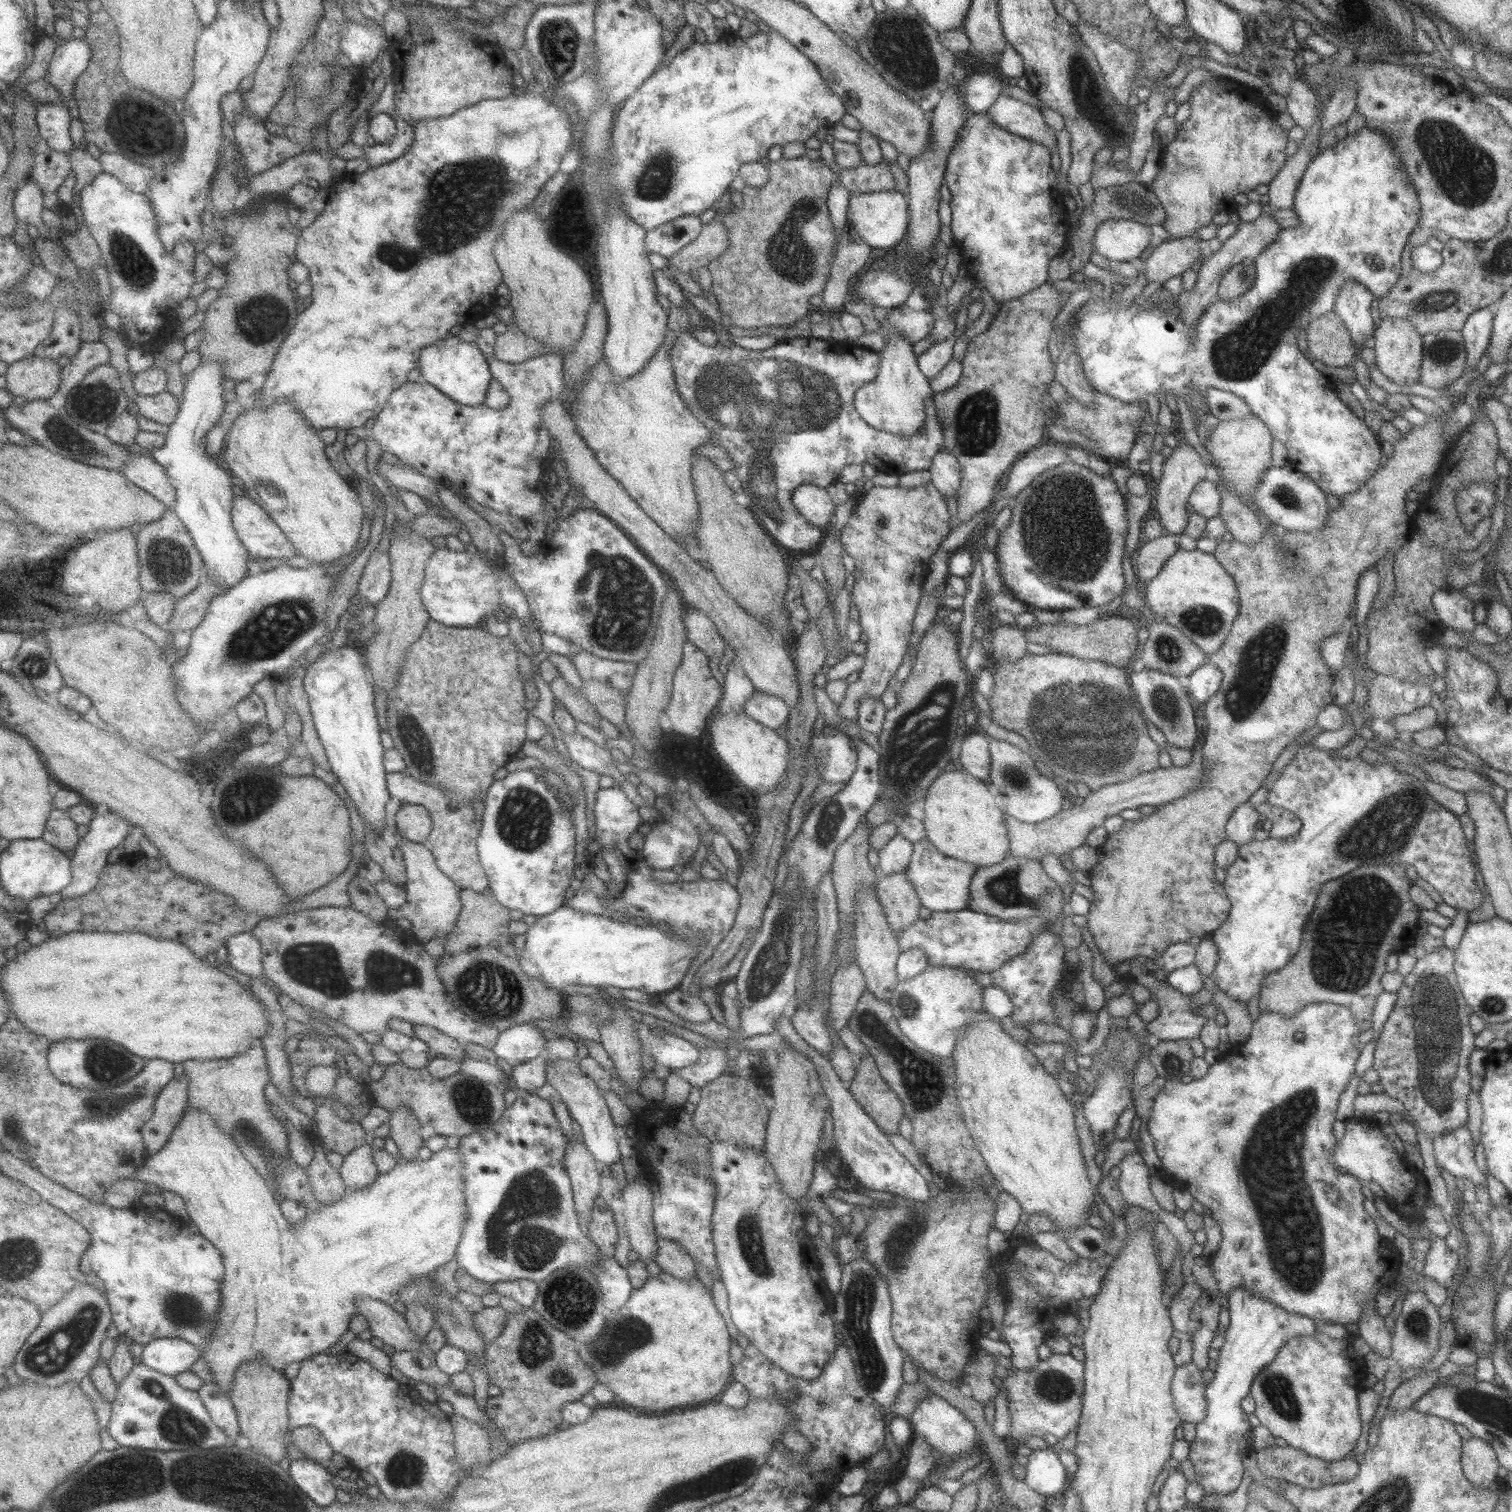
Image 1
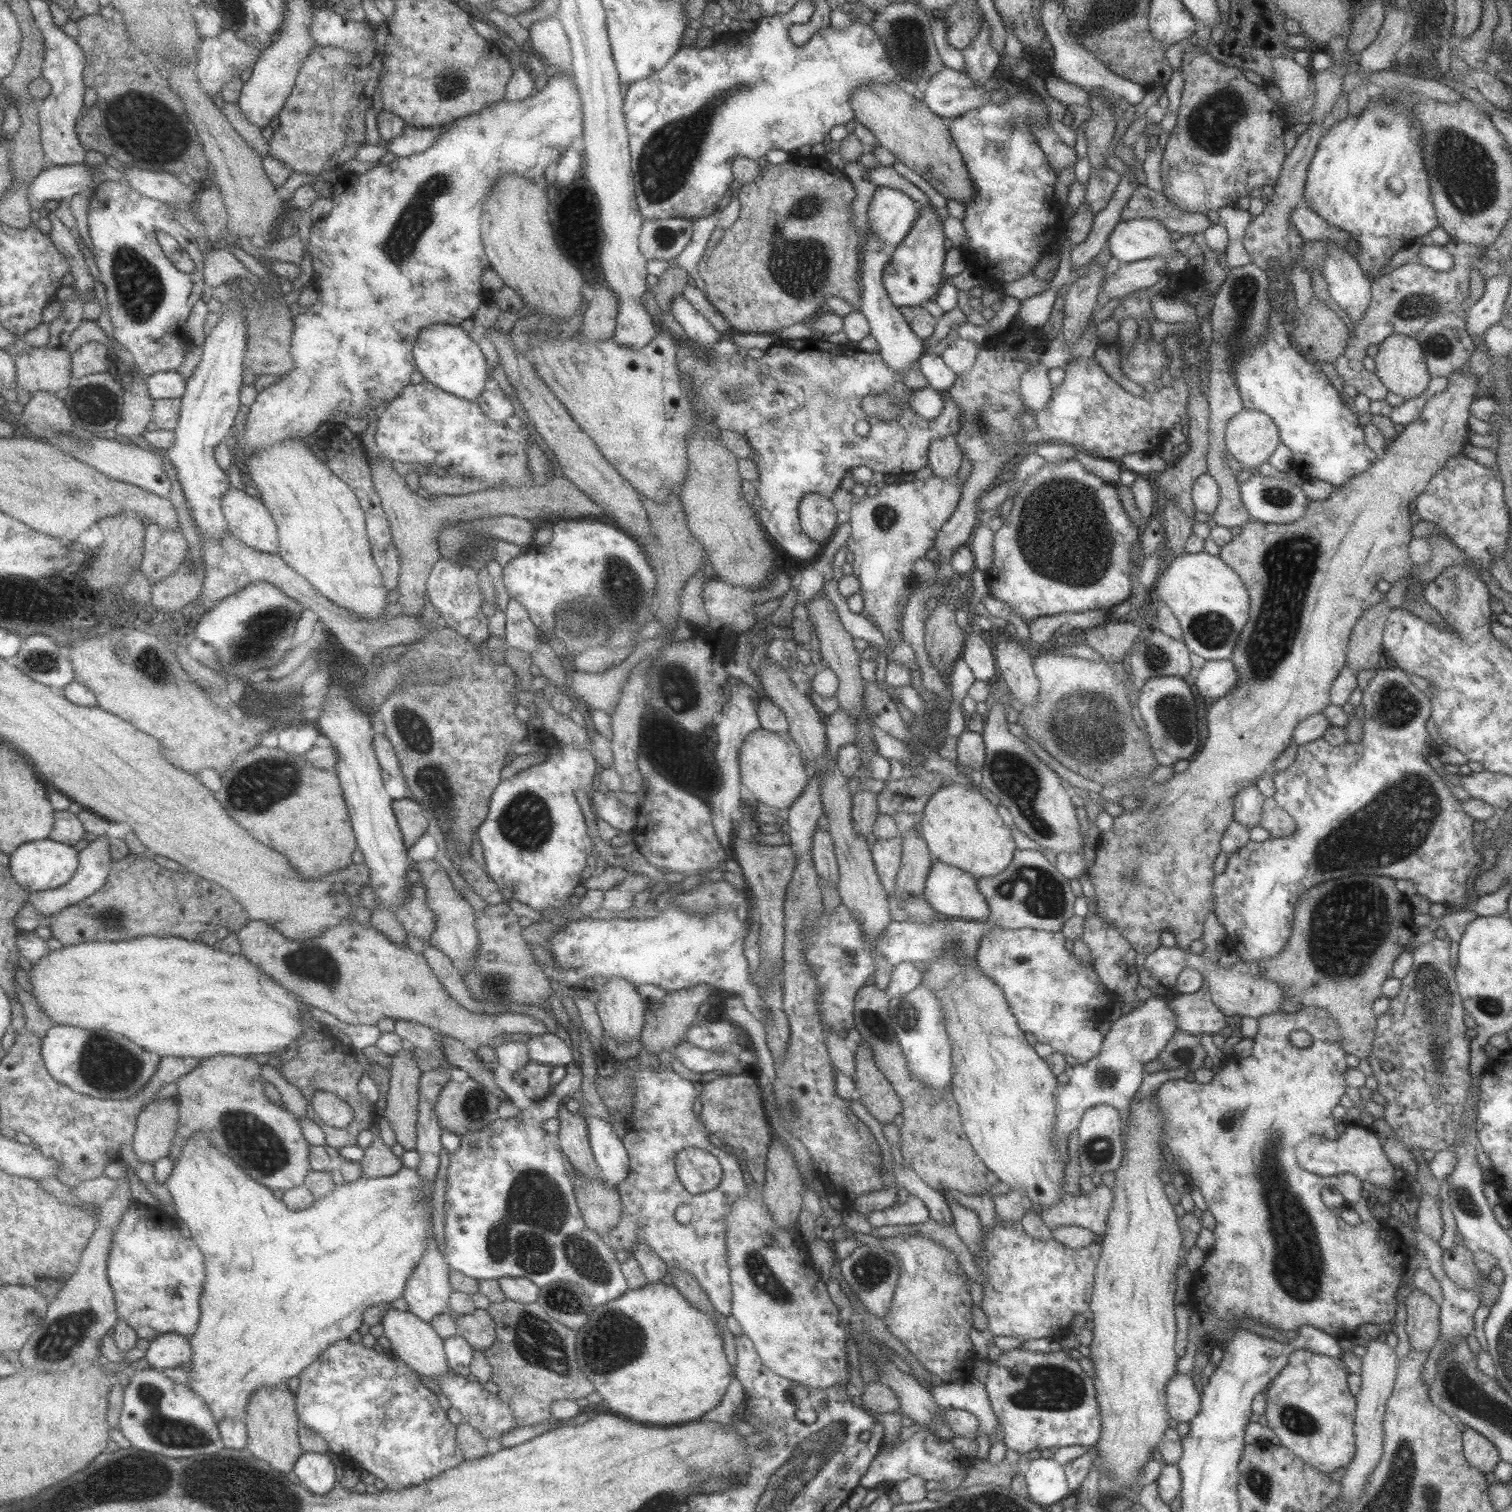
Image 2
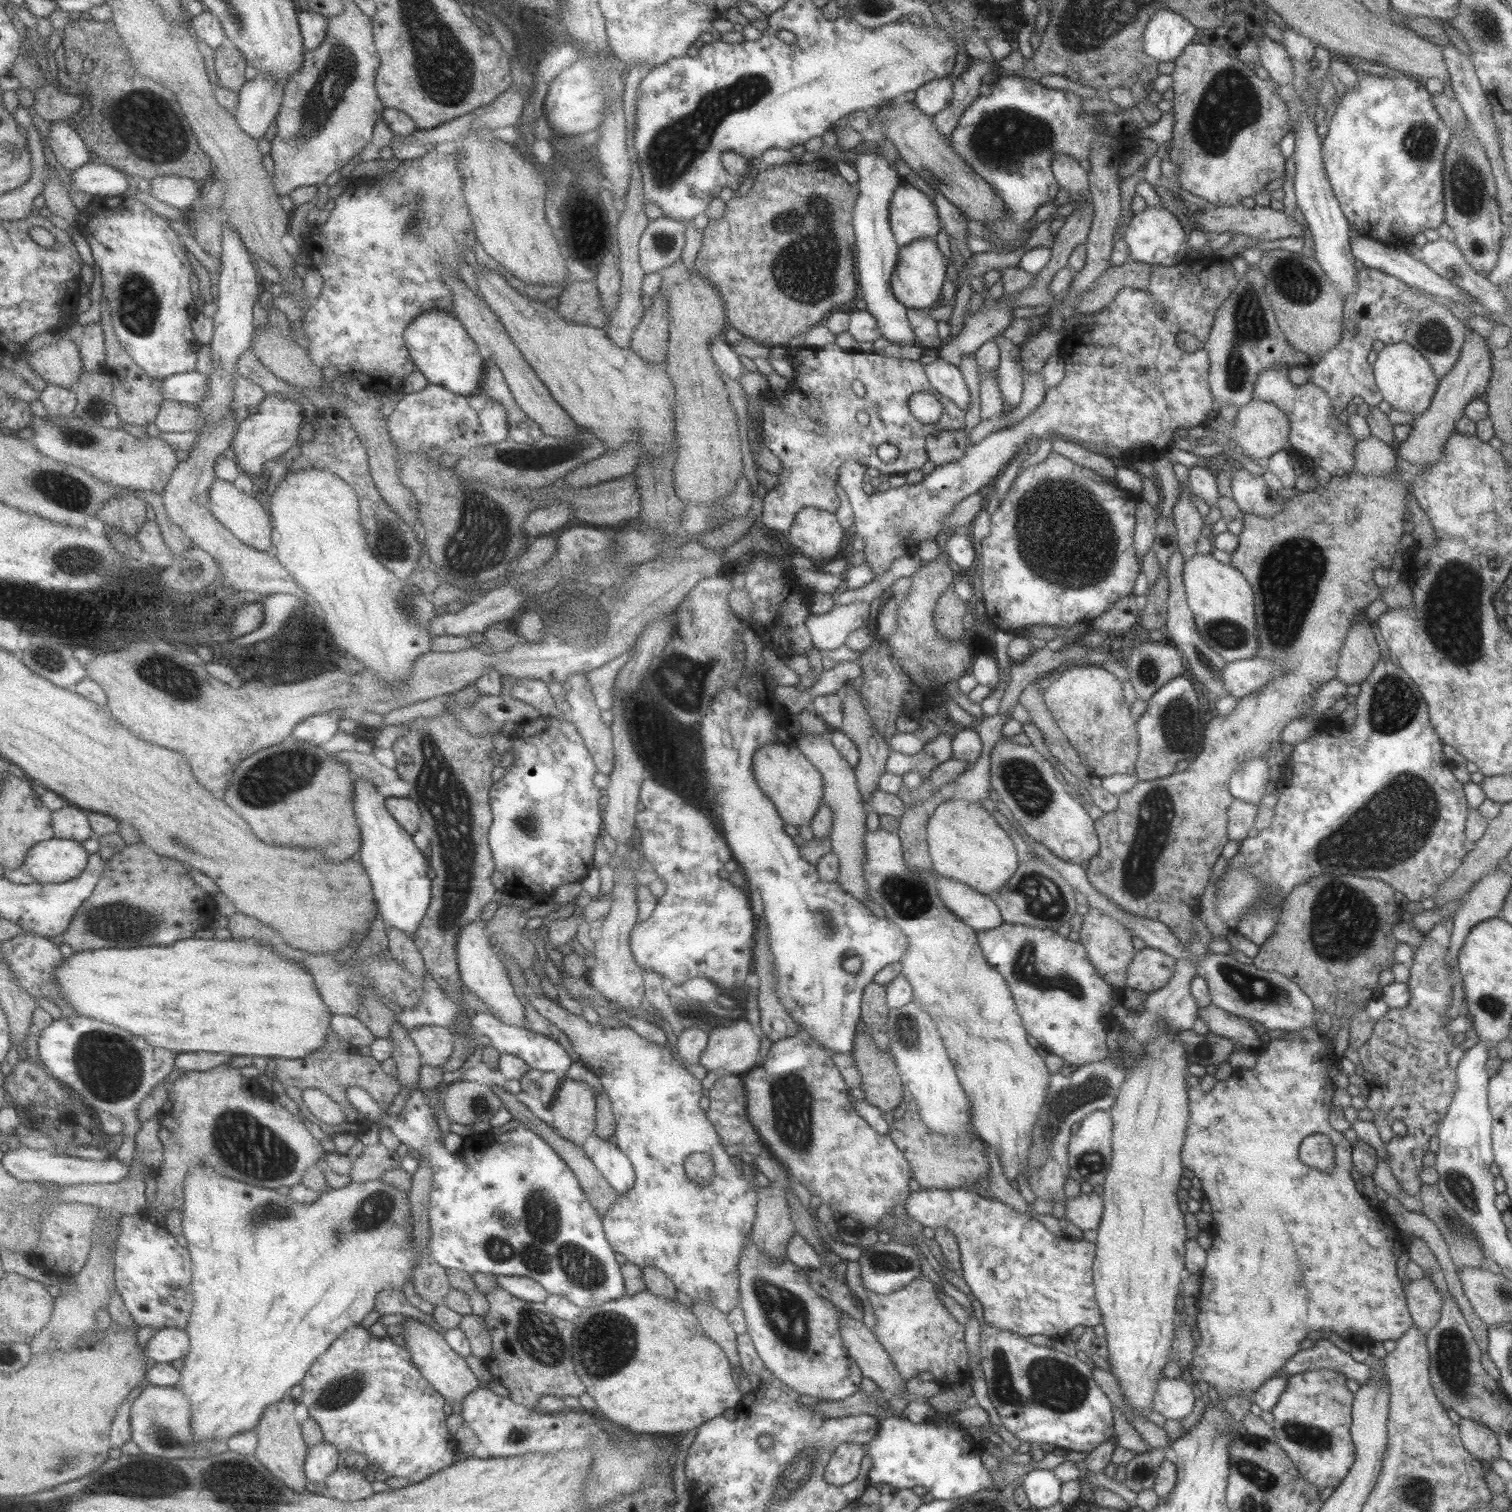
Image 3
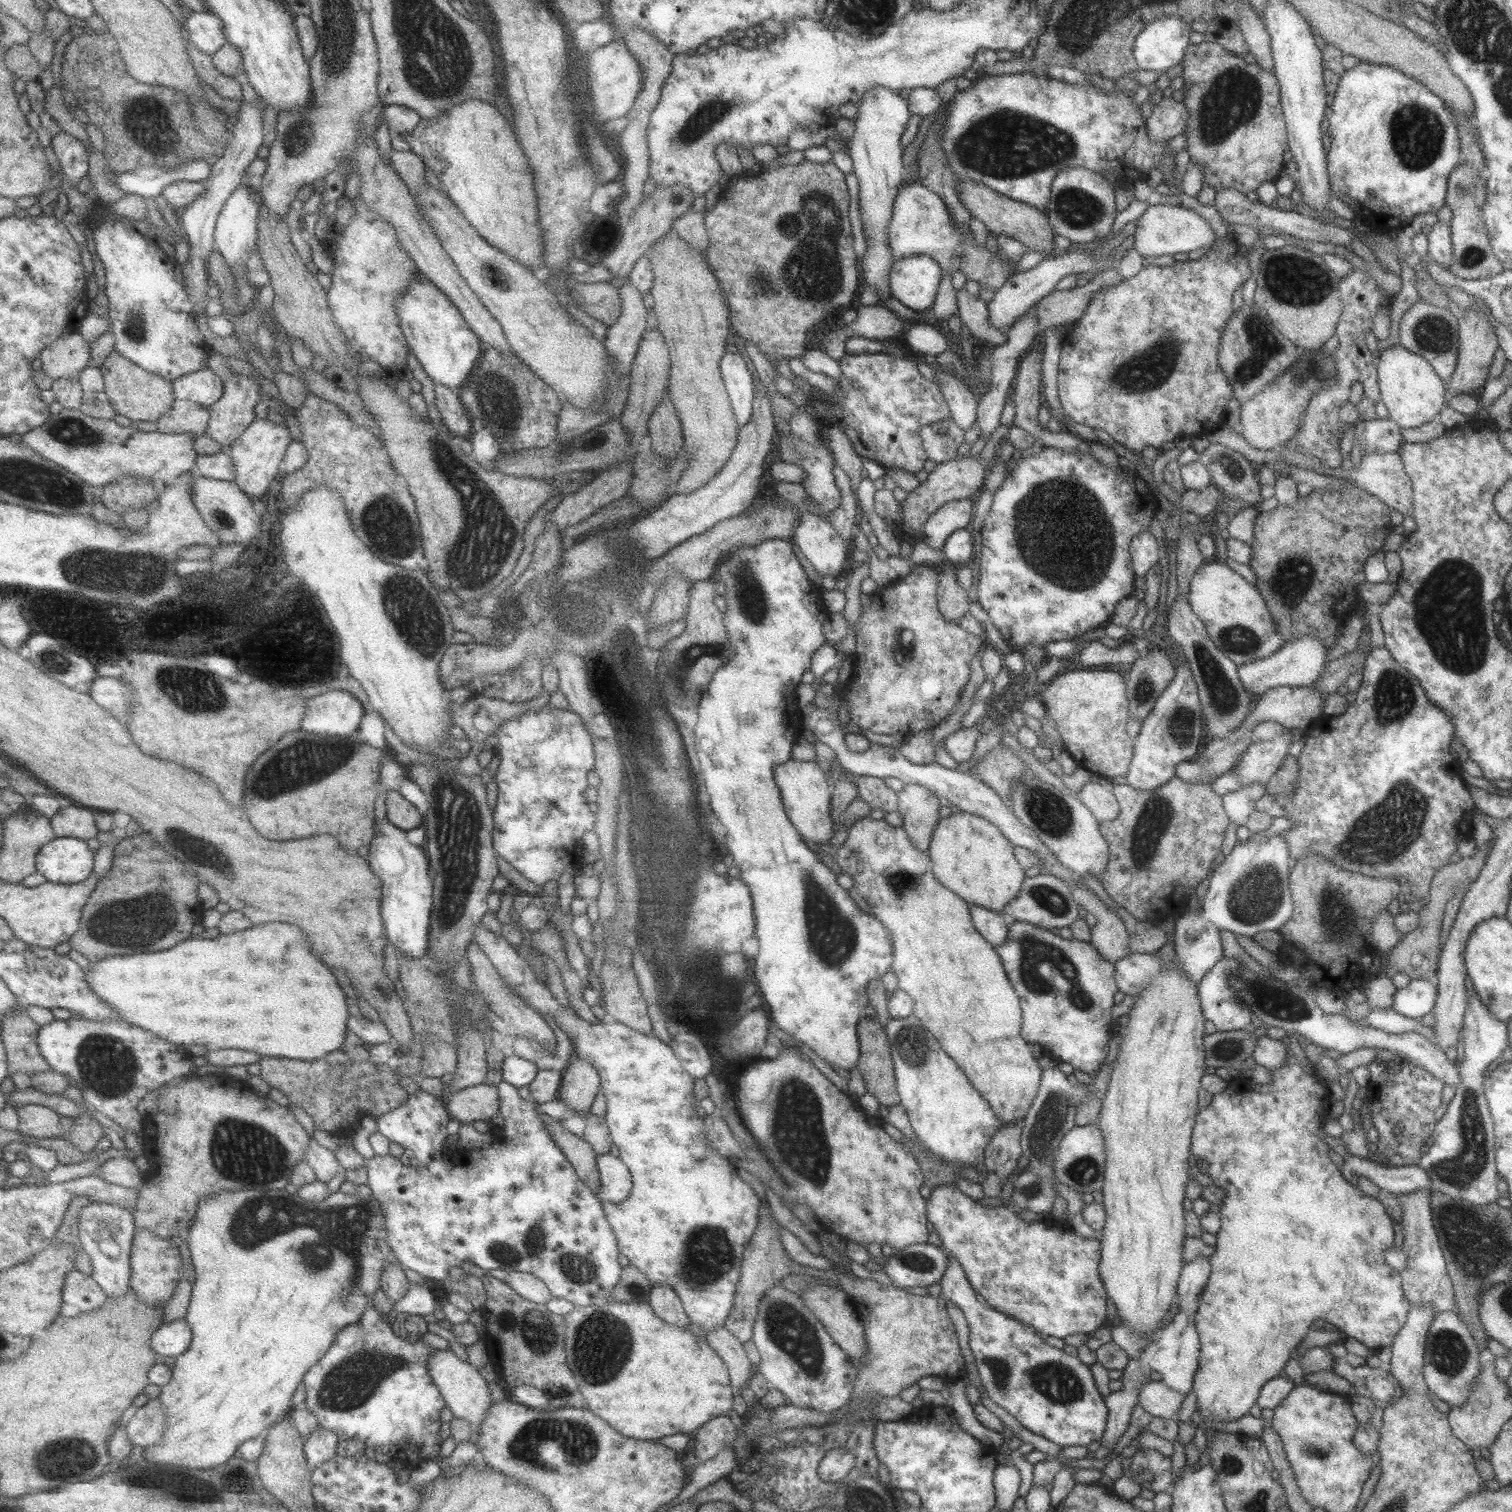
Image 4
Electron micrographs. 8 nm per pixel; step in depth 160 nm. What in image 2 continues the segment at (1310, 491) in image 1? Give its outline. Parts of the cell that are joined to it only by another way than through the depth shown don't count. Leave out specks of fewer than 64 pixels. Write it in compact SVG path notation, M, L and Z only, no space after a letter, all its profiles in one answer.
M1254 472L1249 479L1239 485L1241 500L1251 519L1267 524L1285 524L1297 520L1307 510L1309 498L1301 487L1281 478Z

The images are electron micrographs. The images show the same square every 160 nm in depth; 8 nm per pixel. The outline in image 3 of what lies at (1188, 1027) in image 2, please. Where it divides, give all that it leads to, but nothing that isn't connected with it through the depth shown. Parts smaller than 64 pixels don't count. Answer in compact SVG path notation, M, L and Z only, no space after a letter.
M1211 1003L1200 1006L1197 1010L1196 1018L1200 1018L1207 1026L1208 1032L1239 1042L1243 1047L1260 1052L1263 1046L1259 1037L1253 1029L1248 1019L1234 1018L1228 1012L1213 1006Z

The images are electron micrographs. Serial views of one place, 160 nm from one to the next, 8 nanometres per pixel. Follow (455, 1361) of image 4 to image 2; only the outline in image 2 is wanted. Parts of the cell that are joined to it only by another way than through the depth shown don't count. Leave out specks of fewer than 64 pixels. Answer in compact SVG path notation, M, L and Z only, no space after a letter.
M393 1307L386 1310L382 1320L385 1334L390 1341L391 1350L401 1357L417 1373L437 1380L450 1370L446 1353L446 1341L435 1330L433 1324L423 1320L411 1311L401 1311Z

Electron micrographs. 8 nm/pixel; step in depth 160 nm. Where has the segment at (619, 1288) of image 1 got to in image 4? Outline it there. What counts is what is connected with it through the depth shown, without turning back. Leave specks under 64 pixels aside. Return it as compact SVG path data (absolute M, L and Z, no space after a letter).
M501 1080L497 1084L499 1097L498 1114L503 1118L503 1132L499 1140L493 1140L489 1148L471 1150L471 1154L467 1152L465 1158L457 1156L457 1152L450 1151L447 1148L447 1122L449 1120L448 1110L441 1101L440 1097L423 1090L417 1091L414 1095L410 1095L407 1103L400 1108L392 1110L388 1114L379 1118L378 1126L380 1134L387 1136L393 1143L401 1145L406 1152L414 1155L419 1160L419 1166L415 1164L403 1164L403 1160L396 1159L395 1156L374 1156L368 1161L369 1170L368 1186L372 1189L374 1195L382 1202L384 1206L385 1216L387 1217L388 1235L390 1236L390 1246L394 1249L396 1256L400 1260L400 1264L404 1268L409 1268L422 1275L426 1281L432 1280L449 1280L449 1269L451 1267L461 1267L463 1263L471 1262L479 1268L486 1270L515 1270L519 1272L529 1273L543 1281L552 1297L568 1300L575 1307L585 1307L591 1305L602 1305L610 1300L610 1292L619 1282L621 1266L617 1262L620 1256L616 1246L614 1232L605 1220L605 1215L601 1206L602 1201L596 1196L579 1178L571 1167L571 1163L567 1162L566 1157L555 1146L551 1137L547 1135L547 1131L543 1129L543 1124L539 1121L539 1115L536 1113L537 1103L527 1098L521 1099L517 1094L516 1086Z

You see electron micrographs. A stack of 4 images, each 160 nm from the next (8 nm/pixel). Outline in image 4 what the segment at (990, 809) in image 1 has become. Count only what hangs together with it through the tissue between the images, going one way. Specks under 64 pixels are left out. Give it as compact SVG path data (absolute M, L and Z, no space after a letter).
M957 812L940 818L933 829L928 855L935 878L965 902L989 908L1003 915L1003 908L1015 898L1025 878L1014 857L1014 846L1001 831L980 816Z

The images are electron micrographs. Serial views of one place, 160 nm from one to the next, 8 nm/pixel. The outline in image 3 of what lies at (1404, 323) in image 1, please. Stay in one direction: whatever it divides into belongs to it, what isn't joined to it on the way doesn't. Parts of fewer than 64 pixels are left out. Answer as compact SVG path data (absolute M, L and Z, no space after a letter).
M1404 340L1386 344L1376 354L1372 373L1376 387L1382 394L1382 400L1388 402L1393 410L1409 413L1413 417L1421 414L1429 406L1438 383L1438 378L1427 360Z

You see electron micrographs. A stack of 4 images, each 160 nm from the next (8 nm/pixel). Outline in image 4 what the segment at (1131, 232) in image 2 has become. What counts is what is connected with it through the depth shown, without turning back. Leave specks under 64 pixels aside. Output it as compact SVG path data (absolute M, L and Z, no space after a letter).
M1149 205L1149 208L1136 221L1132 247L1144 259L1163 256L1163 254L1191 252L1191 250L1201 247L1211 247L1217 238L1205 220L1197 213L1181 206Z

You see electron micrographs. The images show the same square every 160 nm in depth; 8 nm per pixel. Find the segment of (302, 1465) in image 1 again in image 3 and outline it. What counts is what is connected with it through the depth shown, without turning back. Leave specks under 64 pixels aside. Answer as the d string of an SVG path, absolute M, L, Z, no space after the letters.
M323 1441L317 1446L310 1447L306 1460L308 1479L317 1486L325 1482L335 1472L339 1464L341 1451L334 1445Z

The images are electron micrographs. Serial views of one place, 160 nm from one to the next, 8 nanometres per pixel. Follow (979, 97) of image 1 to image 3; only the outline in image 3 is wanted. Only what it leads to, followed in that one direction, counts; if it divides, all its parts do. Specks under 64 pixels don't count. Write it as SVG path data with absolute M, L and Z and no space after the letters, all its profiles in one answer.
M950 76L929 80L915 91L913 102L917 108L932 117L937 111L949 104L953 98L953 81Z

